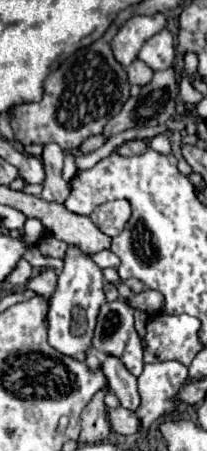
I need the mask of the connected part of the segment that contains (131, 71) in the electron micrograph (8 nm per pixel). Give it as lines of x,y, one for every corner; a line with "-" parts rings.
135,60
129,68
127,68
127,76
129,76
129,84
137,84
137,86
145,86
151,76
153,76
153,70
141,62
141,60

